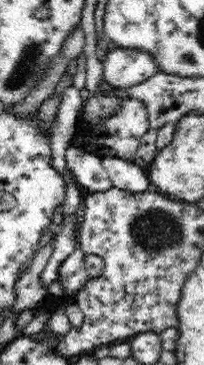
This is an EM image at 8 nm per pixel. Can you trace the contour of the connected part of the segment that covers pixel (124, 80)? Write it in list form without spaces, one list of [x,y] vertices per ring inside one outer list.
[[[117,48],[102,58],[102,81],[112,89],[129,89],[158,71],[153,58],[138,49]]]

